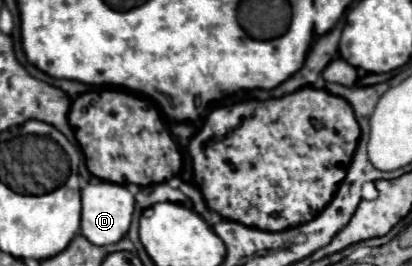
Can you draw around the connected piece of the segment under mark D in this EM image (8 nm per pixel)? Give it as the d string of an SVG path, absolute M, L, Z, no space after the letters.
M88 181L82 189L82 235L94 245L110 245L120 241L130 227L134 213L134 193L126 185L110 181Z

